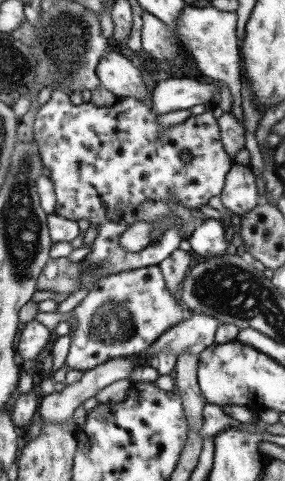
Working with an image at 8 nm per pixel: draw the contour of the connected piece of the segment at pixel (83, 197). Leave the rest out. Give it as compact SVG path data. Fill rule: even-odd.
M142 64L143 73L140 73L147 98L137 100L131 96L118 97L113 105L100 108L91 102L82 102L73 105L68 101L65 91L55 90L51 97L36 112L32 125L32 141L35 142L41 164L49 169L49 180L53 184L56 203L54 213L66 219L78 222L81 217L87 217L90 225L97 226L97 235L88 255L80 262L82 275L78 278L79 284L75 291L88 289L100 278L112 274L122 273L131 269L158 265L171 251L179 246L183 239L178 227L166 225L162 232L162 239L157 243L148 243L137 252L129 252L120 247L120 236L127 228L136 222L163 222L168 217L176 217L169 210L169 197L173 197L177 205L181 205L189 212L199 210L200 205L206 205L211 197L220 196L224 185L224 177L233 161L223 149L219 139L219 130L215 114L203 112L198 116L189 116L185 121L172 126L163 126L157 122L159 113L151 107L151 91L161 78L159 71L150 71L147 65ZM181 151L191 155L183 161L179 155Z

